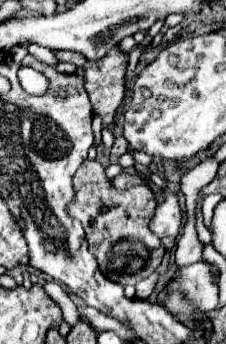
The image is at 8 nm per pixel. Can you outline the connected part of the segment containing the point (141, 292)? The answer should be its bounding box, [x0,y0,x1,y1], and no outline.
[136,275,158,299]

